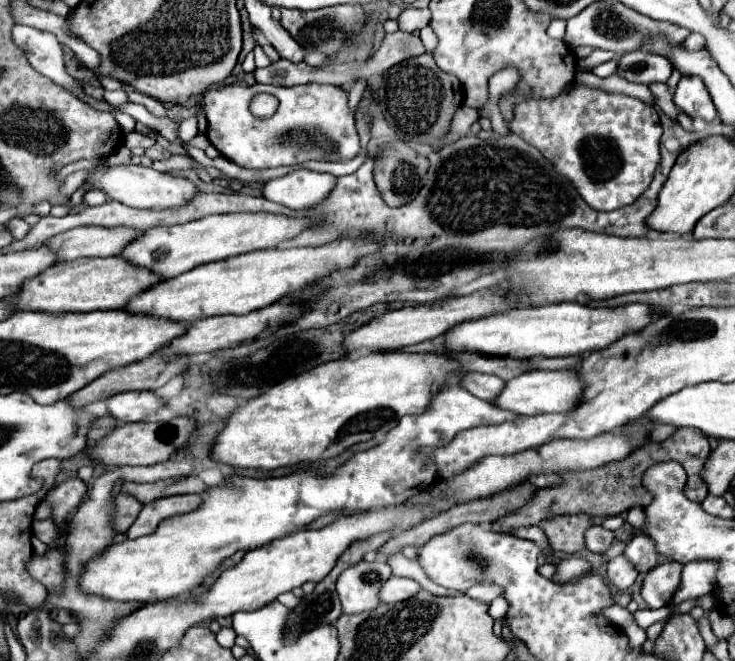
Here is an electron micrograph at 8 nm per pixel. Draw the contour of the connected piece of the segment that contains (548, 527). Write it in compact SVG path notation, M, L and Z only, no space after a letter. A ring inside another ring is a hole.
M575 513L575 515L555 515L539 523L553 551L561 551L567 555L579 553L585 547L585 531L593 525L591 515Z

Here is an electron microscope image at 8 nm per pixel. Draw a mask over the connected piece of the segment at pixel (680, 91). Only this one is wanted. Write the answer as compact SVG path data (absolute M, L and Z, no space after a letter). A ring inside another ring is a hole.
M683 76L677 84L673 103L677 111L689 115L689 117L701 117L705 121L713 121L717 117L717 111L713 107L713 101L703 85L703 81L697 76Z

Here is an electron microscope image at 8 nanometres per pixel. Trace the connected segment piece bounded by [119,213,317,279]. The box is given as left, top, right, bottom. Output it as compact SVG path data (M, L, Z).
M231 213L231 215L209 215L205 219L189 221L173 227L153 227L139 233L123 251L121 259L129 261L135 267L145 267L151 273L171 279L197 265L227 259L233 255L249 253L255 249L269 249L279 245L285 239L293 239L303 229L313 227L313 219L291 219L285 215L271 213Z

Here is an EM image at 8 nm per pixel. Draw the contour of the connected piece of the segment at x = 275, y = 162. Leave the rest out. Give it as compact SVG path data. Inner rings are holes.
M307 83L299 87L277 85L227 85L209 89L203 97L207 117L207 137L217 151L229 161L245 169L271 169L281 165L297 165L309 159L317 161L349 161L359 153L359 137L353 113L347 107L347 93L337 85ZM257 93L269 93L279 99L279 107L271 117L257 119L249 111L249 103Z

